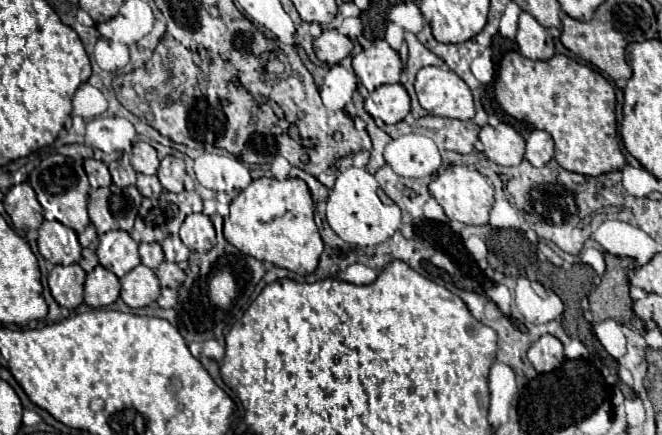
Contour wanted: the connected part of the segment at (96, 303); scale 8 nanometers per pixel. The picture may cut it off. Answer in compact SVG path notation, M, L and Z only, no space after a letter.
M95 266L85 280L85 302L93 308L109 306L119 298L119 288L119 278L113 272L103 266Z

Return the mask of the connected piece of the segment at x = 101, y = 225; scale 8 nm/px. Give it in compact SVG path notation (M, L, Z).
M97 188L89 192L89 218L97 234L103 236L109 230L131 232L139 212L141 194L137 188Z

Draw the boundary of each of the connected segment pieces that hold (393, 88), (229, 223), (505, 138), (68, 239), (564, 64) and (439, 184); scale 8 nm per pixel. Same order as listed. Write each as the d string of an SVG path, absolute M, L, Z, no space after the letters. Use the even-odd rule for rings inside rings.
M401 84L381 86L369 94L365 110L385 124L397 124L409 114L409 94Z
M257 178L253 180L233 202L231 202L231 214L225 218L223 232L227 242L231 242L237 250L241 250L247 256L253 256L263 262L271 262L279 268L291 270L295 274L311 274L315 272L319 264L319 256L323 252L323 240L319 236L319 230L313 222L313 200L307 184L299 178Z
M499 124L499 126L483 126L479 132L479 140L483 142L485 150L483 154L501 166L517 166L523 160L525 154L525 140L521 134L509 126L509 124Z
M43 222L37 238L39 252L51 264L73 264L81 260L82 246L77 242L77 232L61 222Z
M507 52L499 64L499 76L495 80L495 98L501 108L517 118L545 130L555 140L555 160L569 172L579 172L587 176L599 176L611 170L621 170L625 166L625 156L617 144L617 120L615 120L615 92L611 84L593 68L579 64L577 60L555 54L551 60L529 60L519 52Z
M449 166L429 184L429 192L445 210L445 216L449 220L457 220L471 226L481 226L489 222L489 210L493 206L493 186L477 170L471 170L467 166Z

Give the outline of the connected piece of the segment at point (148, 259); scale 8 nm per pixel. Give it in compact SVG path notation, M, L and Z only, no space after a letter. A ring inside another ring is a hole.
M147 242L139 244L139 256L141 256L141 262L153 270L165 260L161 246L159 244L147 244Z

